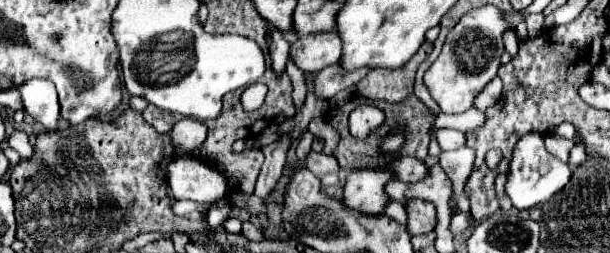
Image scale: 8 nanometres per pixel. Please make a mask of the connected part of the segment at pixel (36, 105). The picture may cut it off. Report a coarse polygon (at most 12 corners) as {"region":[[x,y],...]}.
{"region":[[46,79],[18,87],[24,109],[58,131],[60,105]]}

